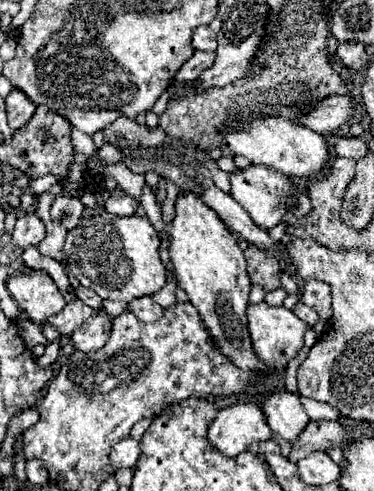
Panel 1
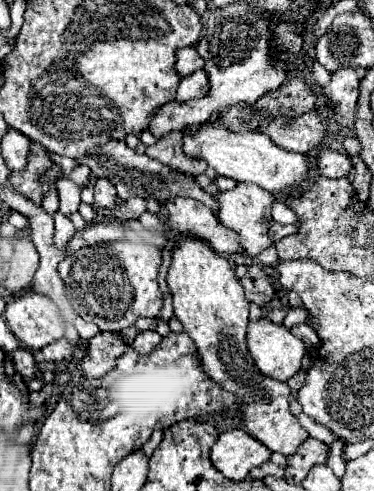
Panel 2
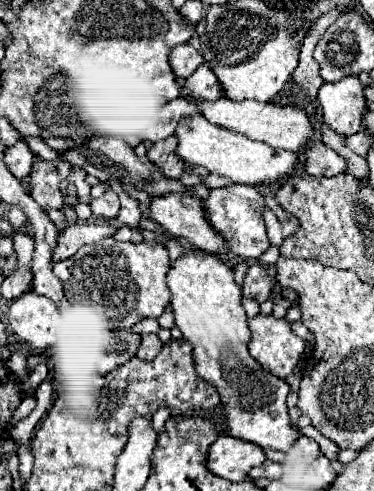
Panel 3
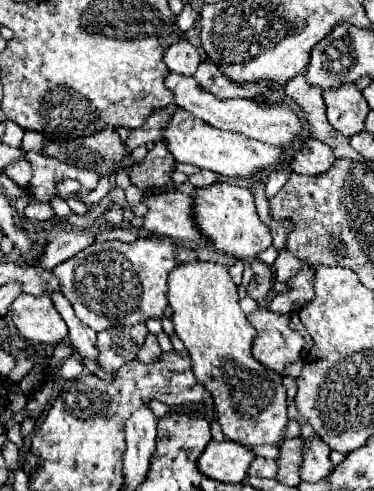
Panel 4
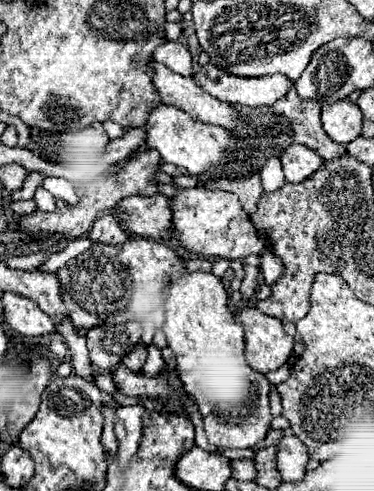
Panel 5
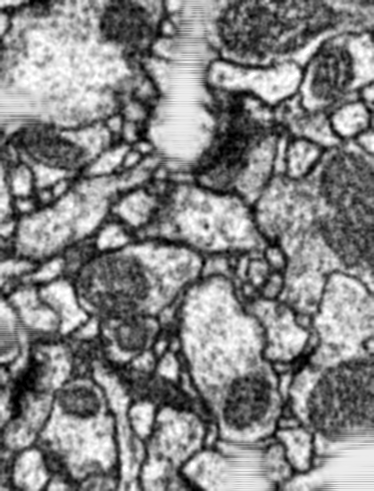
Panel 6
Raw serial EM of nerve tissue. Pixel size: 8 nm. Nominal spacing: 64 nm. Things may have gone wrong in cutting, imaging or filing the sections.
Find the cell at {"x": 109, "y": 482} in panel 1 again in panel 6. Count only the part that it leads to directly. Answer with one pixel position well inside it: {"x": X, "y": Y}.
{"x": 142, "y": 411}

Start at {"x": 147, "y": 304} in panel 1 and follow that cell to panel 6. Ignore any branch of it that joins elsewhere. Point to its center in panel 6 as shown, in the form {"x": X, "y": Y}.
{"x": 146, "y": 362}

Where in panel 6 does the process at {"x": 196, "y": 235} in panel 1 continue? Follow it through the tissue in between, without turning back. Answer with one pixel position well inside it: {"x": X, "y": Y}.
{"x": 224, "y": 346}

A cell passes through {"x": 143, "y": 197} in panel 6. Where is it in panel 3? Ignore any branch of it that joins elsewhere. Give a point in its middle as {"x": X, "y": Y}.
{"x": 182, "y": 217}

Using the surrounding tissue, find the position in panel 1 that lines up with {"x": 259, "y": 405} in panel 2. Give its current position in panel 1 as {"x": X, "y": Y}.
{"x": 258, "y": 383}

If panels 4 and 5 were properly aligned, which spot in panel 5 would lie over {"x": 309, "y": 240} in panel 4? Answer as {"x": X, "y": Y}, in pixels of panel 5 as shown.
{"x": 300, "y": 246}

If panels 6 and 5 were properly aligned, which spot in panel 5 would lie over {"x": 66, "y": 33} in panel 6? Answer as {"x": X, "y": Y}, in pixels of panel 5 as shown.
{"x": 62, "y": 33}

